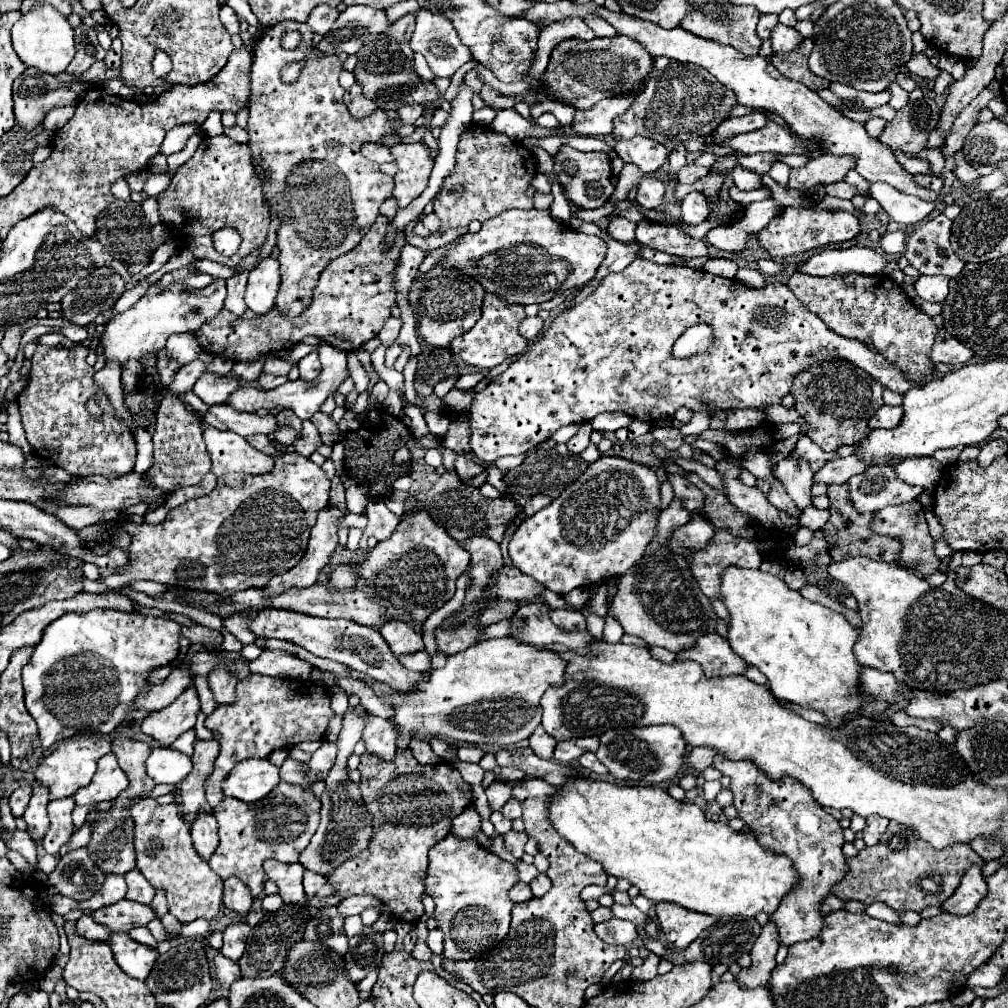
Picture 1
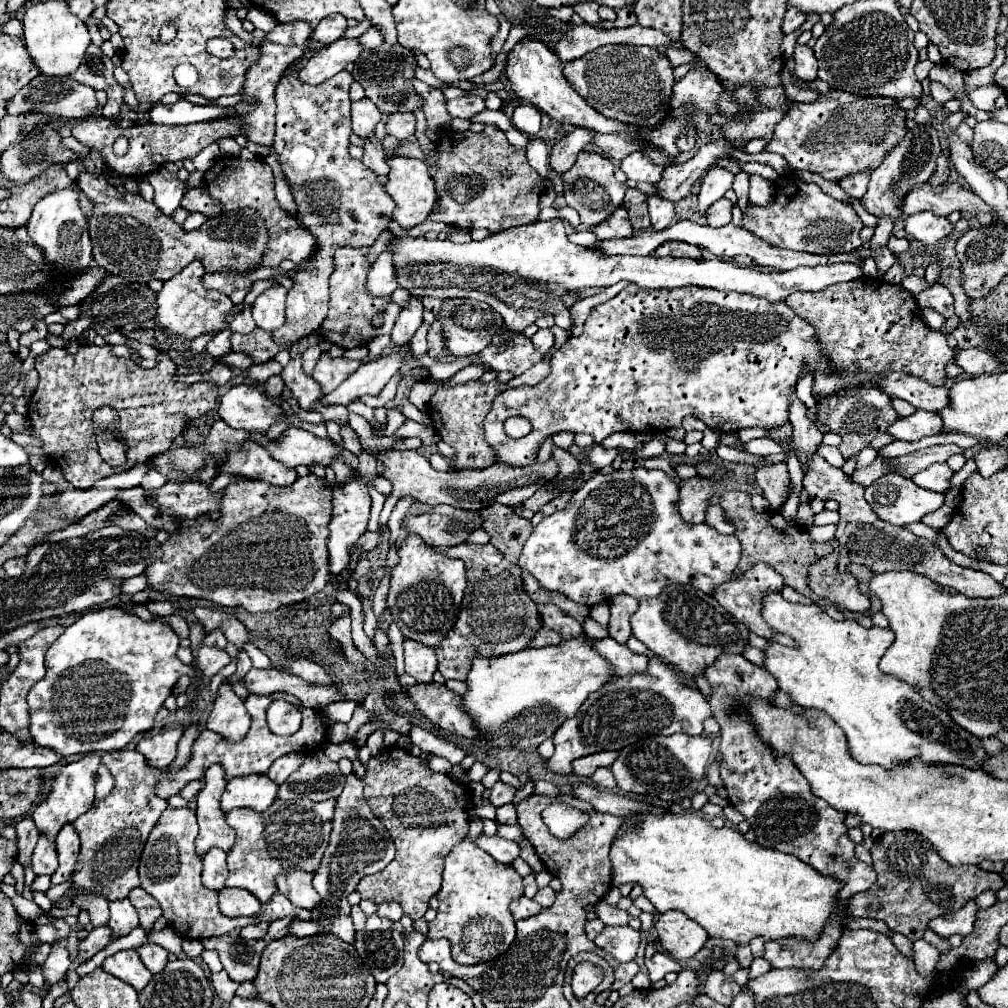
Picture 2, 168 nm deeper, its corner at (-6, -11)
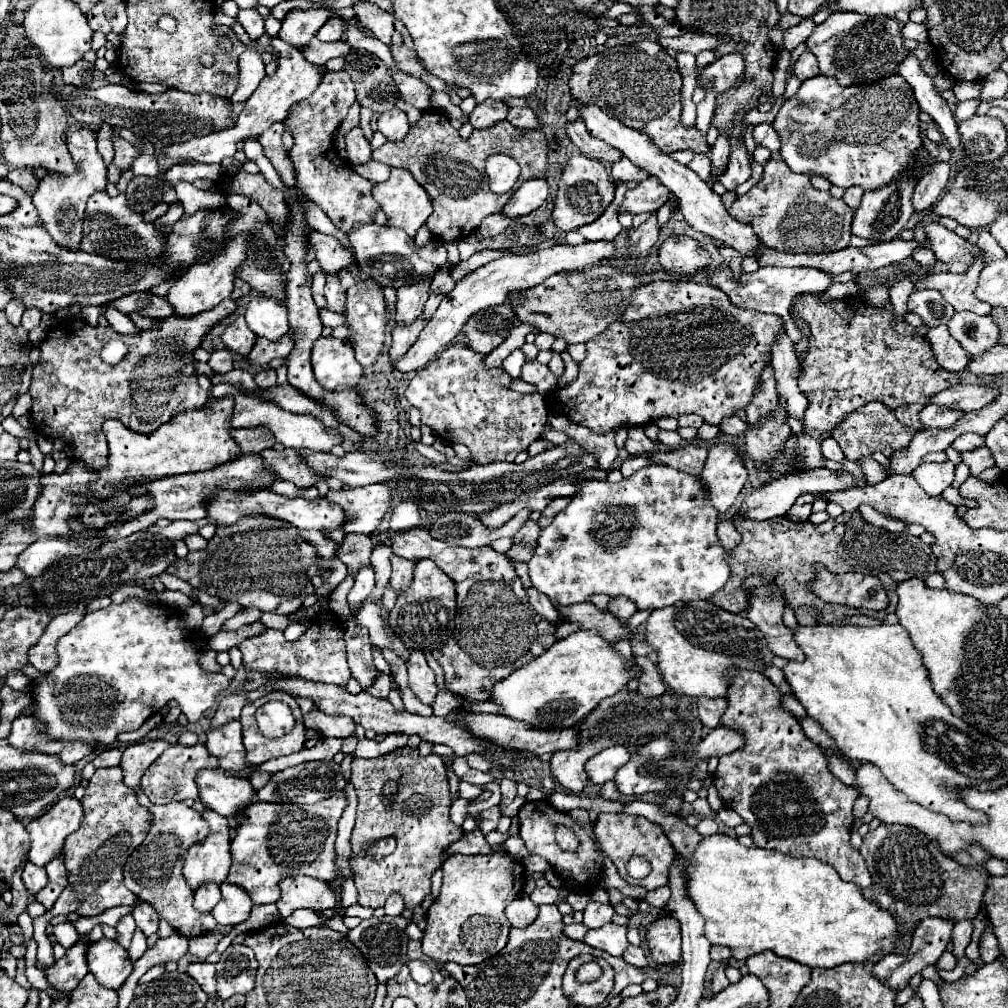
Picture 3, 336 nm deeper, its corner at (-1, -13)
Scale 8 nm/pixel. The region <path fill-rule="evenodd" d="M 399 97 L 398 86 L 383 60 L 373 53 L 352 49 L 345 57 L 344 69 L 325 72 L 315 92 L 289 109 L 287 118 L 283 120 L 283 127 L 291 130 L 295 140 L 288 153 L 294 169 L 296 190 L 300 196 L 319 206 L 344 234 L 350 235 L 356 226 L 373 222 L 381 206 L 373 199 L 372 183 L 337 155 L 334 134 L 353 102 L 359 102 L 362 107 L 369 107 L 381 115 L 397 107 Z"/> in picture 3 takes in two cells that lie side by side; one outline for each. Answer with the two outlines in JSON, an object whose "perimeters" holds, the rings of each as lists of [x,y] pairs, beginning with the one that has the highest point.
{"perimeters":[[[[352,49],[345,57],[344,70],[349,73],[353,80],[356,90],[356,102],[359,102],[359,105],[369,107],[378,115],[397,107],[397,100],[400,97],[398,86],[383,60],[377,58],[377,55],[363,50]]],[[[344,69],[340,72],[327,71],[315,92],[289,109],[282,123],[284,128],[291,130],[295,140],[288,153],[294,169],[296,190],[300,196],[319,206],[334,226],[347,235],[356,230],[356,226],[373,222],[375,214],[381,210],[379,203],[373,199],[372,183],[357,174],[348,161],[339,158],[333,140],[353,102],[356,102],[356,90],[349,73]]]]}

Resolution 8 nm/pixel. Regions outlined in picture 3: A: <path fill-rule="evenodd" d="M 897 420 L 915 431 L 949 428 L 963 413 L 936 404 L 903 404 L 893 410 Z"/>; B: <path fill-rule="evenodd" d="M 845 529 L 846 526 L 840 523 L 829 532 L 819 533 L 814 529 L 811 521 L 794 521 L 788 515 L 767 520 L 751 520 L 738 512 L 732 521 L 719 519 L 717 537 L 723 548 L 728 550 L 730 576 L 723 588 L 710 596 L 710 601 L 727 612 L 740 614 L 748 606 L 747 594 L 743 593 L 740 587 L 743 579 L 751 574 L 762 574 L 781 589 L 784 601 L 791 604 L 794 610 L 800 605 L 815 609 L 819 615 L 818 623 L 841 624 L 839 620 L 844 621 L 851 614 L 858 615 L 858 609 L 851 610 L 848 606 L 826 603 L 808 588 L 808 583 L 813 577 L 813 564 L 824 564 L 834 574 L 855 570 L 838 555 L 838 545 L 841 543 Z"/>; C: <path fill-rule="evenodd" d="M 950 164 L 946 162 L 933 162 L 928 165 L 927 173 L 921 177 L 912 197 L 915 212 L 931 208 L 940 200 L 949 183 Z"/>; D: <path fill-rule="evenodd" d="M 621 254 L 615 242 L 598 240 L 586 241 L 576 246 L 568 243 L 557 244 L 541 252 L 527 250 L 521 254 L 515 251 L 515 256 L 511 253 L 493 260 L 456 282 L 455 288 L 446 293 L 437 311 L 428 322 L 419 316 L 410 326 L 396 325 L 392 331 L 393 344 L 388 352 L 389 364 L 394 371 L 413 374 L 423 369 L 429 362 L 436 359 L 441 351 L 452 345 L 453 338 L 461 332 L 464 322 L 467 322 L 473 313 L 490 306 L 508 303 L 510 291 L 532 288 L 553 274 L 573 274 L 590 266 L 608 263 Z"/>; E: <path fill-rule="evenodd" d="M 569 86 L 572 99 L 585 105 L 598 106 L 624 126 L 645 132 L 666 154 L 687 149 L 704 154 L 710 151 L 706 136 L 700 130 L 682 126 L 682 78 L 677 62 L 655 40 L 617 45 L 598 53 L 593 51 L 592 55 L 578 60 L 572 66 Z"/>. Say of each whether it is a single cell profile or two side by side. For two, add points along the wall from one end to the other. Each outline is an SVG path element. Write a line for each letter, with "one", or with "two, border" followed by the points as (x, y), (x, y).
A: two, border (924, 405), (918, 412), (918, 430)
B: two, border (732, 520), (732, 524), (738, 532), (739, 540), (738, 544), (728, 551)
C: one
D: two, border (427, 322), (410, 348), (392, 367)
E: one

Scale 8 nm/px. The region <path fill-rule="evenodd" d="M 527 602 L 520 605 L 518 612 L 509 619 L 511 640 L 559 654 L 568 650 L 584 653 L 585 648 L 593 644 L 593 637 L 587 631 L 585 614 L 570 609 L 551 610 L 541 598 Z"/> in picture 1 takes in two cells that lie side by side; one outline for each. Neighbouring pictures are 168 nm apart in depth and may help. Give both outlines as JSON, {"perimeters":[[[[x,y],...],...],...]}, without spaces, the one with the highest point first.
{"perimeters":[[[[541,598],[527,602],[509,619],[511,640],[559,654],[568,650],[584,653],[585,648],[593,644],[593,637],[587,630],[568,632],[554,625],[551,609]]],[[[570,609],[551,610],[551,620],[559,629],[568,632],[583,632],[587,630],[585,614]]]]}

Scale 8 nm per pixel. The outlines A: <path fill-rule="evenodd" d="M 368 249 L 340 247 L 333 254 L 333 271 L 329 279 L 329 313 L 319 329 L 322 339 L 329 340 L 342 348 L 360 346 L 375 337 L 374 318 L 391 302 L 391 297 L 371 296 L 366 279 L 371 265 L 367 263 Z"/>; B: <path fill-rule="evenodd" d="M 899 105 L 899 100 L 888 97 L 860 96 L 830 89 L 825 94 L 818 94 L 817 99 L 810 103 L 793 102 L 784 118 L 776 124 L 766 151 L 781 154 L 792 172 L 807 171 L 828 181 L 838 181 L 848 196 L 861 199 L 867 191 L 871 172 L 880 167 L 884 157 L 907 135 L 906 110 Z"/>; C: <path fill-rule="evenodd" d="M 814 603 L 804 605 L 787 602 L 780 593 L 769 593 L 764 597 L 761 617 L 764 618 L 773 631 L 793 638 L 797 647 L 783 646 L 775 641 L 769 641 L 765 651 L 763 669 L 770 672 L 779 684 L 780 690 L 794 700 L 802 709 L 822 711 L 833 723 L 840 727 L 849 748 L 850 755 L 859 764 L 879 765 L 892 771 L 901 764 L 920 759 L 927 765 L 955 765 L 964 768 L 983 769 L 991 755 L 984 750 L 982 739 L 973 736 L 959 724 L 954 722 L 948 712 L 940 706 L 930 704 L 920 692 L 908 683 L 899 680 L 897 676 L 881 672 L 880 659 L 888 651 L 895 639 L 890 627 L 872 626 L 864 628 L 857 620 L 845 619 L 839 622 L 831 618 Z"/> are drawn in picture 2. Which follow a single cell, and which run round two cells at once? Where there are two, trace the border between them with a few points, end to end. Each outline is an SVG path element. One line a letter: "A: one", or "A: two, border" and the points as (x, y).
A: one
B: two, border (870, 173), (859, 171), (852, 175), (846, 175), (838, 181)
C: one

